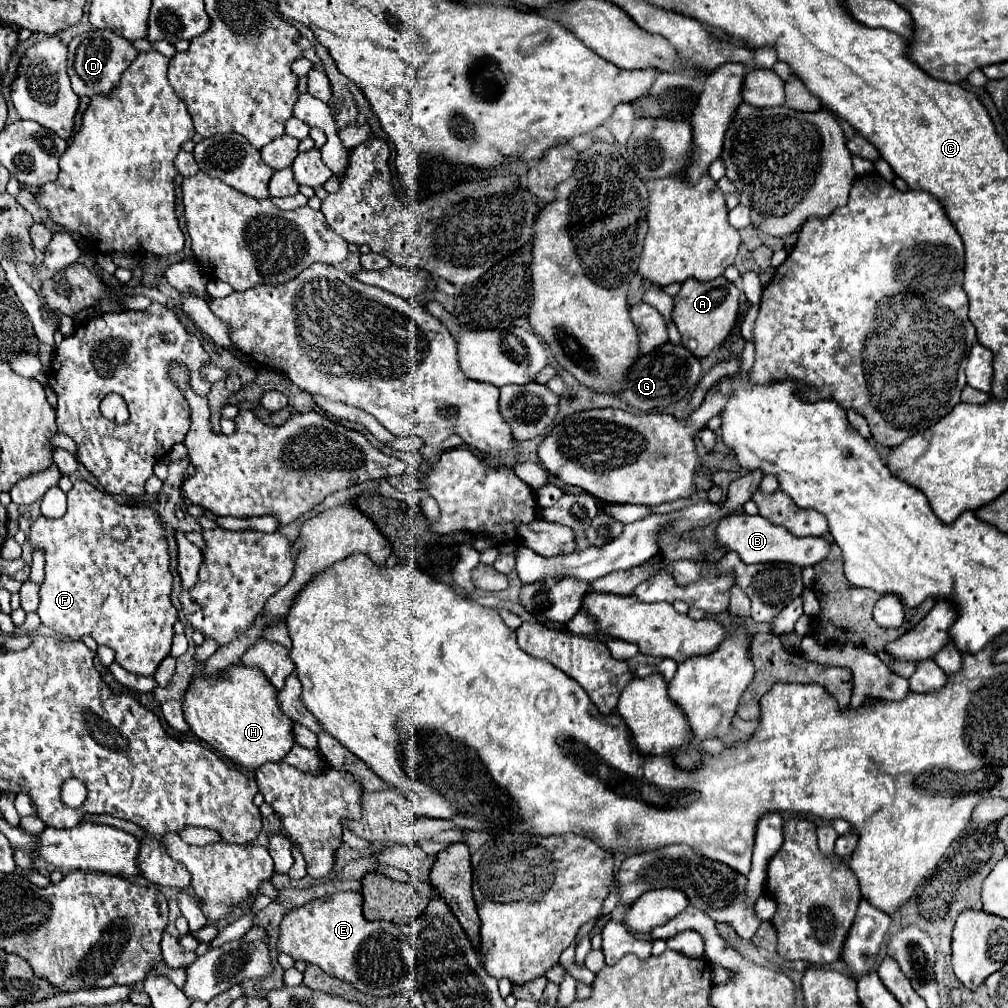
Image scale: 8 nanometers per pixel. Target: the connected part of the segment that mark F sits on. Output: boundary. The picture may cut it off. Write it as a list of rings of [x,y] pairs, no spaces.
[[[76,481],[72,491],[68,493],[68,511],[64,517],[60,519],[44,519],[44,517],[38,517],[34,523],[32,523],[32,529],[30,529],[30,543],[34,549],[44,549],[46,553],[46,577],[44,577],[44,583],[40,585],[40,607],[38,607],[38,615],[42,619],[42,623],[50,629],[54,629],[56,633],[60,635],[66,635],[70,637],[72,641],[78,641],[82,639],[84,635],[90,635],[98,645],[108,645],[116,651],[116,661],[130,673],[136,673],[136,675],[144,675],[144,677],[152,677],[160,665],[160,661],[164,657],[170,655],[170,645],[172,645],[172,635],[174,635],[174,629],[172,625],[178,621],[178,613],[170,601],[170,591],[172,591],[172,575],[168,571],[168,545],[164,541],[164,529],[162,529],[162,523],[160,523],[160,517],[148,509],[148,507],[130,507],[130,505],[120,505],[116,503],[108,493],[92,487],[90,483],[86,481]]]

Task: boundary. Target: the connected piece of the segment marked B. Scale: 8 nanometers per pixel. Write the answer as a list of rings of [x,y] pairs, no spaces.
[[[746,513],[724,517],[716,529],[716,541],[728,551],[736,551],[744,563],[780,561],[798,567],[808,567],[824,561],[830,551],[830,543],[824,537],[796,537],[786,527],[774,525],[762,515],[746,515]]]

